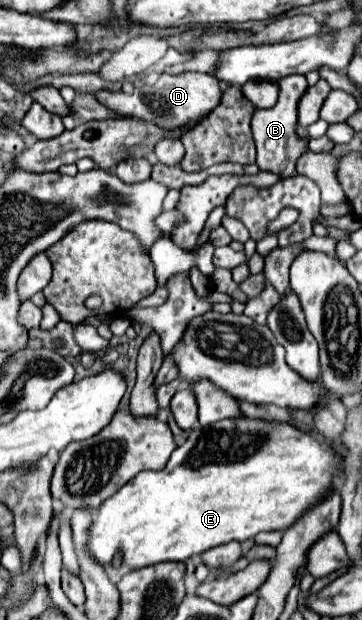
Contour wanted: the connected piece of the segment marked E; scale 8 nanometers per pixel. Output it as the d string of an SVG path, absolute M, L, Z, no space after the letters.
M238 418L196 428L190 432L188 440L172 452L164 470L136 474L132 482L102 502L88 528L86 550L98 564L110 564L114 556L120 554L124 566L138 570L168 560L184 562L220 544L254 538L262 530L286 530L310 506L322 500L342 468L340 464L340 448L332 450L320 444L310 432L288 424Z

